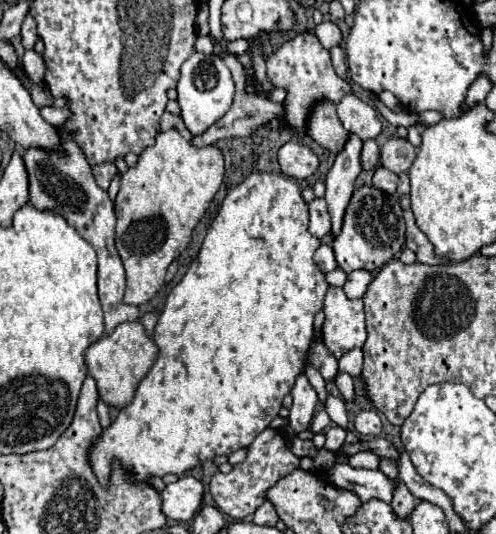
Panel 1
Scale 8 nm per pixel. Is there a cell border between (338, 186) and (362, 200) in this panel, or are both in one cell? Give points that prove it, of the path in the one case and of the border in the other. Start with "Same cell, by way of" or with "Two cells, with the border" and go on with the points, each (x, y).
Two cells, with the border (330, 240), (332, 240), (335, 236), (338, 236), (339, 232), (341, 232), (347, 206), (349, 205), (352, 195), (354, 194), (354, 191), (356, 189)

